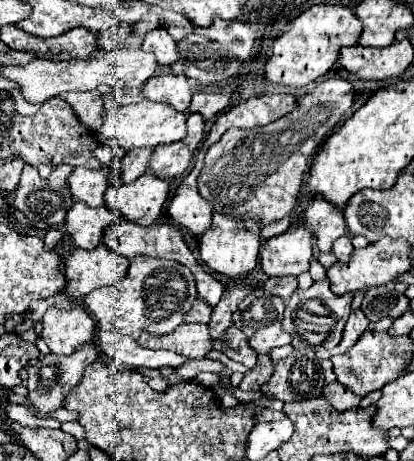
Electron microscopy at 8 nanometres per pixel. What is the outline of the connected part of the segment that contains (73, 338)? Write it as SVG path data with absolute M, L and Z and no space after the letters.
M73 303L71 309L67 309L67 311L51 307L43 315L41 337L47 343L47 347L51 349L51 353L67 355L77 345L93 339L95 321L83 309L85 307Z

